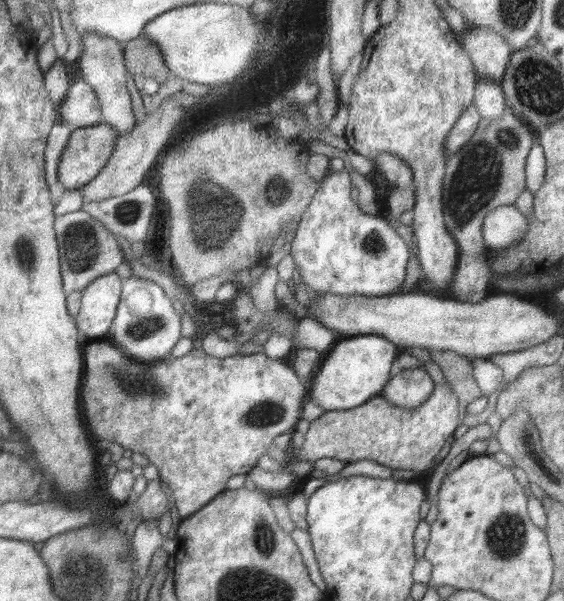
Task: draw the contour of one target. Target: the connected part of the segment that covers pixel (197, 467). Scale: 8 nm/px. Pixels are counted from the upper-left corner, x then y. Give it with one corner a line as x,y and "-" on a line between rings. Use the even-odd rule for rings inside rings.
109,337
101,340
86,340
84,346
87,370
85,380
82,380
82,409
84,409
84,416
90,431
92,431
92,436
102,445
108,441
118,442
124,445
126,449
147,456
150,464
158,467
159,478
162,478
173,490
182,520
202,511
208,504
211,504
212,500
226,491
232,476
238,476
238,474
248,475
249,472
252,472
260,464
260,458
264,454
269,454
276,438
280,438
286,432
296,430
298,422
303,419
304,404
309,398
309,385
300,379
297,370
280,360
273,360
264,350
250,355
238,353
236,356
222,359
208,354
206,349
202,347
201,349
193,349
183,357
173,358
171,356
167,360
148,363
135,360
134,356
130,356
124,348
120,348

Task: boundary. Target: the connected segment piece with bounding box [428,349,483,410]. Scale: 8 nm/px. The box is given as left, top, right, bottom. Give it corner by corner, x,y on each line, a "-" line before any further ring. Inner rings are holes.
428,349
428,351
434,359
434,363
442,369
447,382
452,384
454,392
458,394
462,410
464,410
464,406
468,402
476,400
476,398
480,398
483,395
478,383
476,383
473,365
468,357
450,350

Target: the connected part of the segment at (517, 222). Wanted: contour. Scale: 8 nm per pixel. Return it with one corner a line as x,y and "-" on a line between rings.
504,205
490,210
484,218
482,233
485,244
498,251
515,246
527,234
526,215
516,205

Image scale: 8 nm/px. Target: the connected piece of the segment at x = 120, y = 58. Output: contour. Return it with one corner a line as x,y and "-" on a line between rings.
88,33
83,35
83,56
81,70
84,78
94,85
102,100
106,123
118,128
120,135
132,132
138,126
132,94
128,90
127,48
128,42
108,38
104,34

